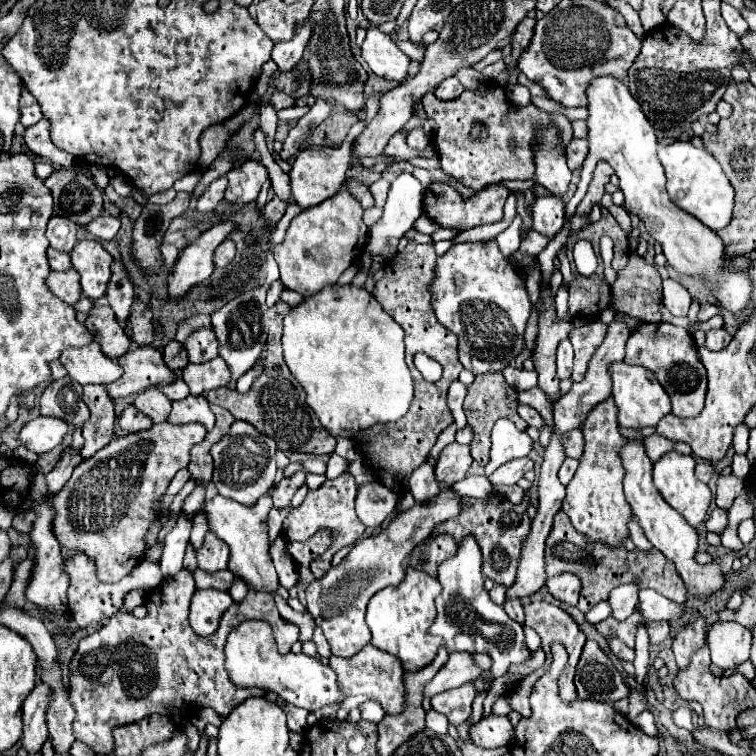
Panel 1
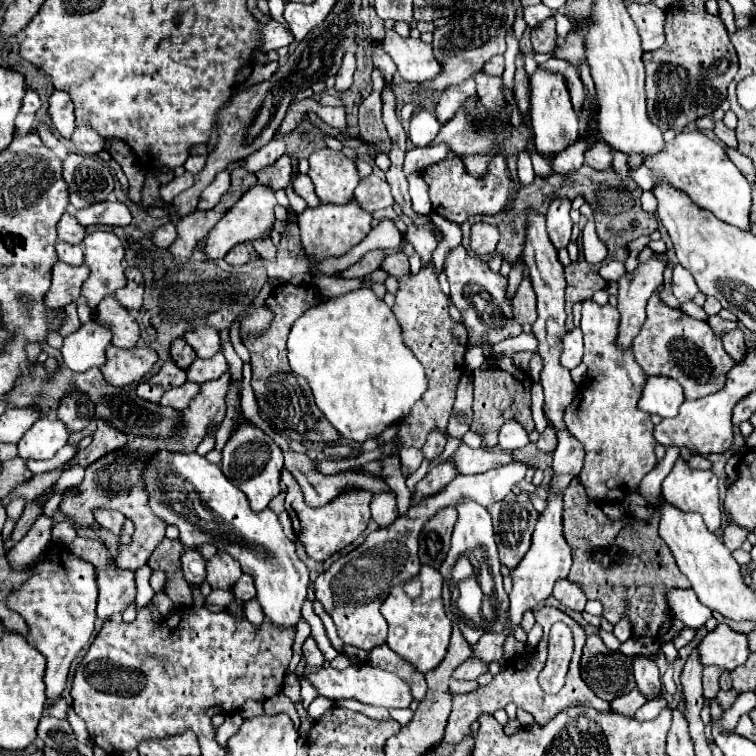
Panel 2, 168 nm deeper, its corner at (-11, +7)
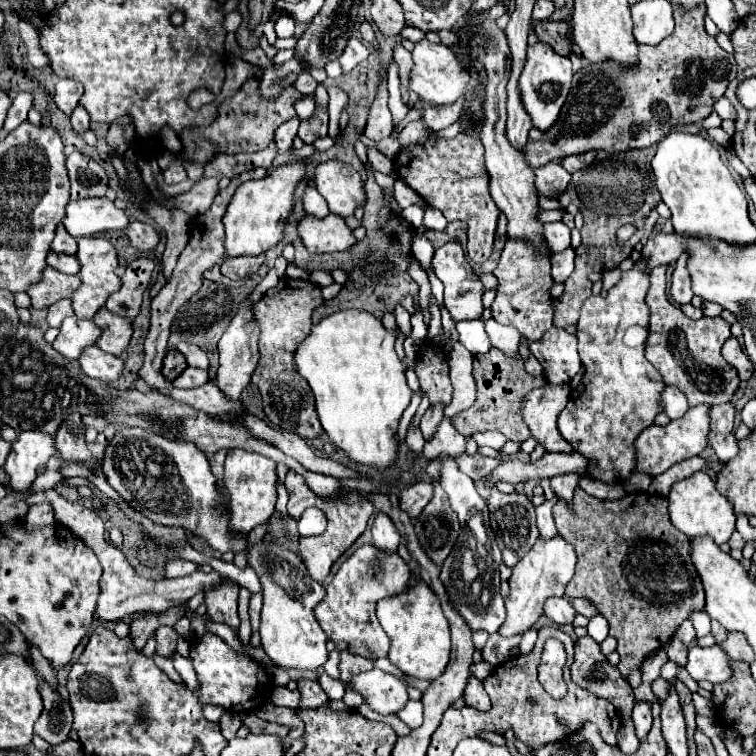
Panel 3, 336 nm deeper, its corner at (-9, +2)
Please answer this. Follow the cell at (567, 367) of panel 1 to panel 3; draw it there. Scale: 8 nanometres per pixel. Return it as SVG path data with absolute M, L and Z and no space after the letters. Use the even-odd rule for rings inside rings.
M552 327L536 343L530 343L528 349L544 367L544 377L552 385L570 383L572 377L580 371L582 363L576 349L576 337L566 329Z

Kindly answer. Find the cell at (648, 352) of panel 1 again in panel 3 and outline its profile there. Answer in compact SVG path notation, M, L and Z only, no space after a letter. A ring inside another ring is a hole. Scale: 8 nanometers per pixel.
M666 265L654 267L650 273L650 289L646 303L650 307L650 337L646 341L648 361L662 373L662 379L670 387L678 387L686 397L690 407L706 403L728 403L740 385L736 369L724 361L720 349L726 339L730 339L730 323L718 317L690 319L680 307L672 305L666 297Z

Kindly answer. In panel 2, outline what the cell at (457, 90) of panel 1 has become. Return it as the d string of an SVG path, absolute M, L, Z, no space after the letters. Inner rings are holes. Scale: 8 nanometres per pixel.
M464 80L464 84L456 84L456 86L452 86L452 88L446 88L446 90L440 94L440 100L438 100L436 110L434 110L436 118L438 118L442 124L448 122L448 120L456 114L456 110L464 104L464 100L466 100L468 96L474 96L474 94L476 94L476 84L474 84L474 80Z

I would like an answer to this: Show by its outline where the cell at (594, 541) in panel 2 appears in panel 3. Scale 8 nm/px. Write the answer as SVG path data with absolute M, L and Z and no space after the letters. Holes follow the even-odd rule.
M580 487L574 493L572 511L564 501L558 501L552 507L558 535L574 547L578 557L576 573L566 587L566 595L590 599L598 613L606 617L610 635L618 641L616 651L620 655L620 661L616 667L622 677L638 671L650 653L662 649L670 641L674 631L682 625L682 621L690 617L690 613L704 609L702 581L698 581L698 571L694 569L694 563L690 563L690 539L674 529L668 519L666 507L666 497L646 491L630 493L616 501L602 501L588 495Z

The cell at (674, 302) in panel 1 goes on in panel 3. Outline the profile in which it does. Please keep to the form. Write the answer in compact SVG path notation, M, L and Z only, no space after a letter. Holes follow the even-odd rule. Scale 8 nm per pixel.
M682 253L682 257L676 261L676 269L672 273L672 297L676 303L690 303L694 293L690 289L690 273L686 269L686 261L688 261L688 253Z

